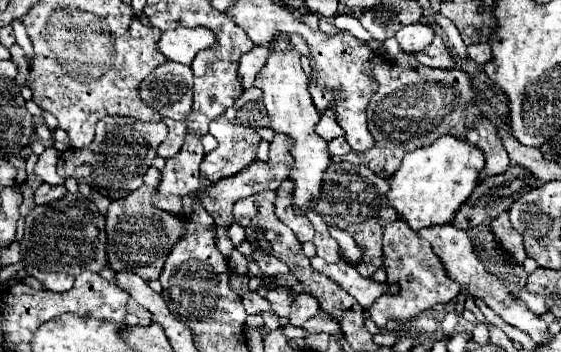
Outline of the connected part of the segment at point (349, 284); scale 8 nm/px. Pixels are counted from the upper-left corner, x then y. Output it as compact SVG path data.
M313 257L311 259L313 269L317 269L321 275L329 277L331 281L335 281L337 285L341 285L351 297L357 299L357 303L367 311L369 305L381 297L383 293L397 293L397 285L385 285L385 283L375 283L367 277L361 277L357 273L357 269L349 263L337 263L337 265L329 265L325 261L321 261L321 257Z

